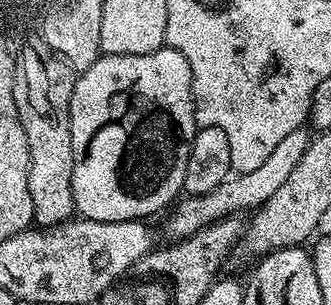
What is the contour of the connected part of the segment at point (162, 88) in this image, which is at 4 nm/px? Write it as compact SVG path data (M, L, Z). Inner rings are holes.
M166 46L151 54L102 54L77 77L69 103L69 121L73 147L73 207L84 219L144 221L152 212L168 209L182 195L183 174L199 125L193 109L191 66L187 66L187 58L174 48Z

